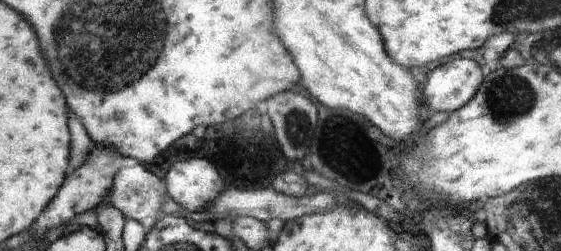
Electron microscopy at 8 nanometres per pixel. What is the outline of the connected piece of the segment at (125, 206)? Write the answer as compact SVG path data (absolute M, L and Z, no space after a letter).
M141 164L124 167L117 174L111 199L128 219L136 219L144 226L153 227L162 212L166 189L162 179L148 172Z

